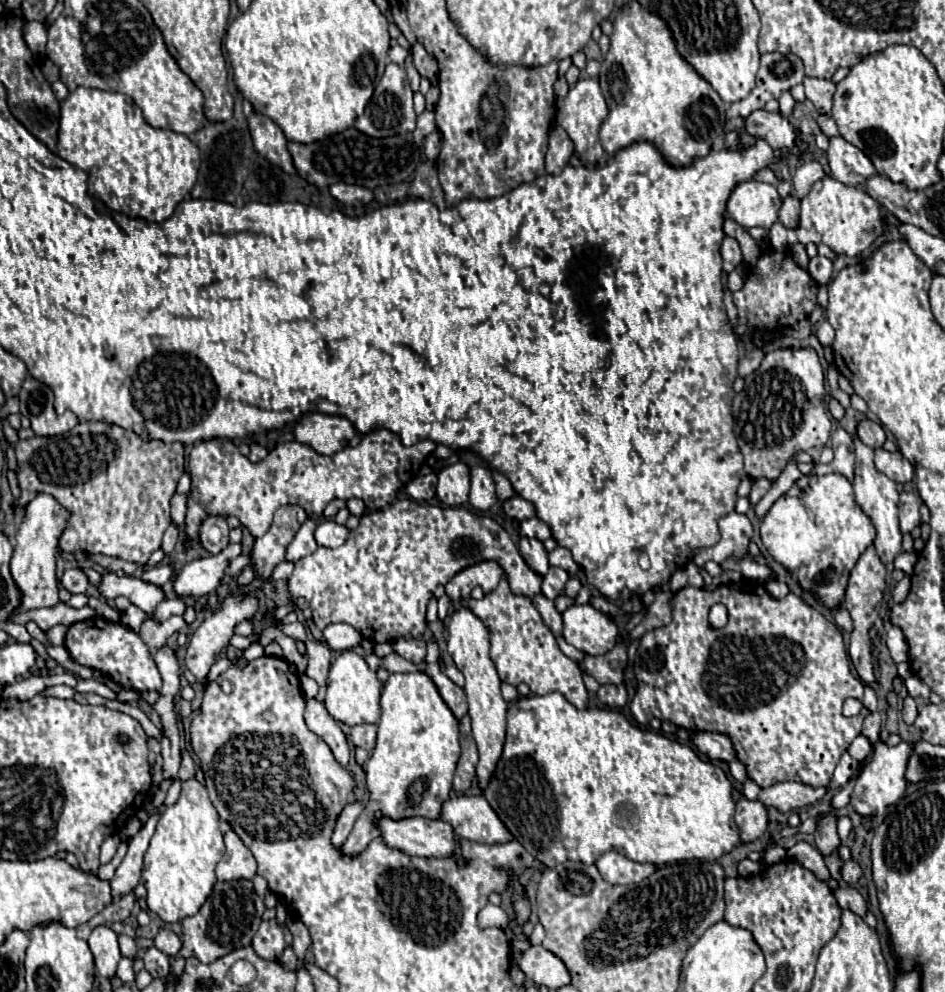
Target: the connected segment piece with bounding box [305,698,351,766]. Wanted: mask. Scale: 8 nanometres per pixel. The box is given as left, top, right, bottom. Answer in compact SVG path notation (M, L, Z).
M313 698L313 700L307 700L305 722L307 722L307 726L309 726L315 734L319 734L319 736L329 744L335 760L337 760L341 766L347 766L349 756L351 756L347 738L345 738L345 734L341 732L339 724L329 716L327 708L325 708L321 702L317 702L315 698Z

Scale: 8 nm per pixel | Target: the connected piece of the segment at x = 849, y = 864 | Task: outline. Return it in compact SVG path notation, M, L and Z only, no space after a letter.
M847 860L843 870L841 870L841 874L843 874L847 884L855 884L861 878L861 866L855 860Z

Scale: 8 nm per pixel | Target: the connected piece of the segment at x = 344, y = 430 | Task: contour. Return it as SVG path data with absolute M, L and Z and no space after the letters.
M309 412L295 424L295 440L313 446L319 454L335 454L343 450L355 436L355 428L347 418Z

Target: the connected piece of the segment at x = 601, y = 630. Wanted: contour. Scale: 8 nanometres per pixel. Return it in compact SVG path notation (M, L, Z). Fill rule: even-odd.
M591 604L569 606L563 612L563 638L577 650L597 656L609 652L617 644L619 630L611 618L595 610Z

